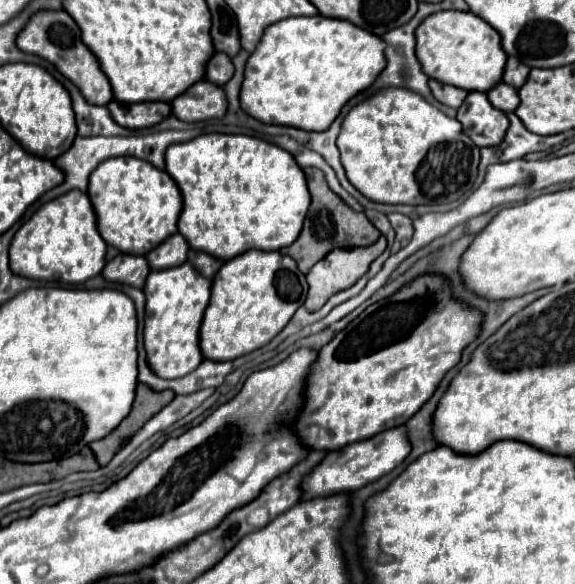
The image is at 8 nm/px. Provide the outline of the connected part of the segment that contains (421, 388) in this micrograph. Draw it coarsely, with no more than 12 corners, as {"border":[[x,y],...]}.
{"border":[[422,273],[318,353],[296,433],[404,425],[484,313]]}

